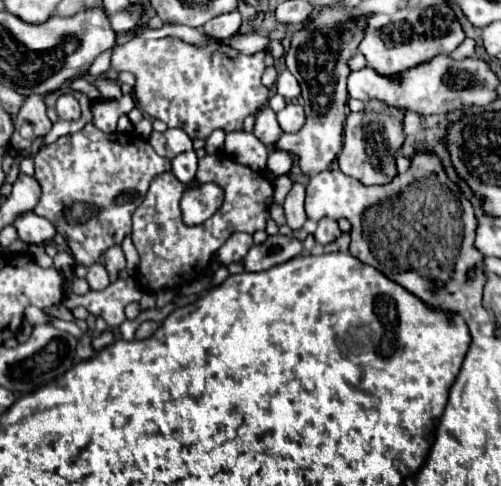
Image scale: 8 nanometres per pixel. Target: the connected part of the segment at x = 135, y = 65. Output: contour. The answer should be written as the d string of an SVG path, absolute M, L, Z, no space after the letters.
M177 37L133 39L115 47L111 67L135 75L135 99L147 117L179 127L191 139L207 139L215 129L225 133L241 131L243 119L267 103L269 89L261 83L267 51L269 47L245 55L223 41L197 47Z

